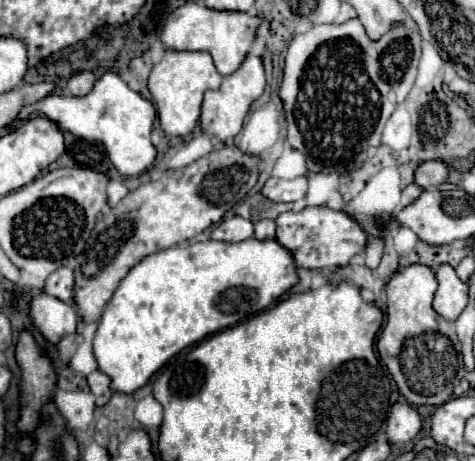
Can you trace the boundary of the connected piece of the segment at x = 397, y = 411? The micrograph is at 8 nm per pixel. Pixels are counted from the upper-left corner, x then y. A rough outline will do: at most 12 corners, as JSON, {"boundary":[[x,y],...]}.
{"boundary":[[395,403],[387,419],[391,443],[407,443],[421,431],[409,403]]}

